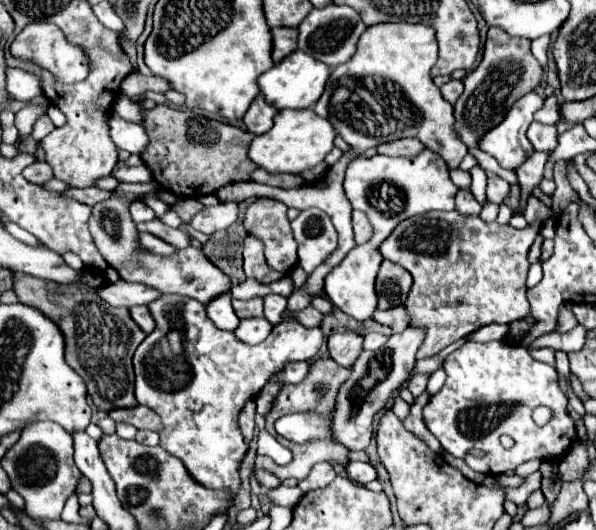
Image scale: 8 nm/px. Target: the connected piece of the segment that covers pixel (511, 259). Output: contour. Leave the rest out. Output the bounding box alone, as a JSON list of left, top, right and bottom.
[378,211,540,359]

